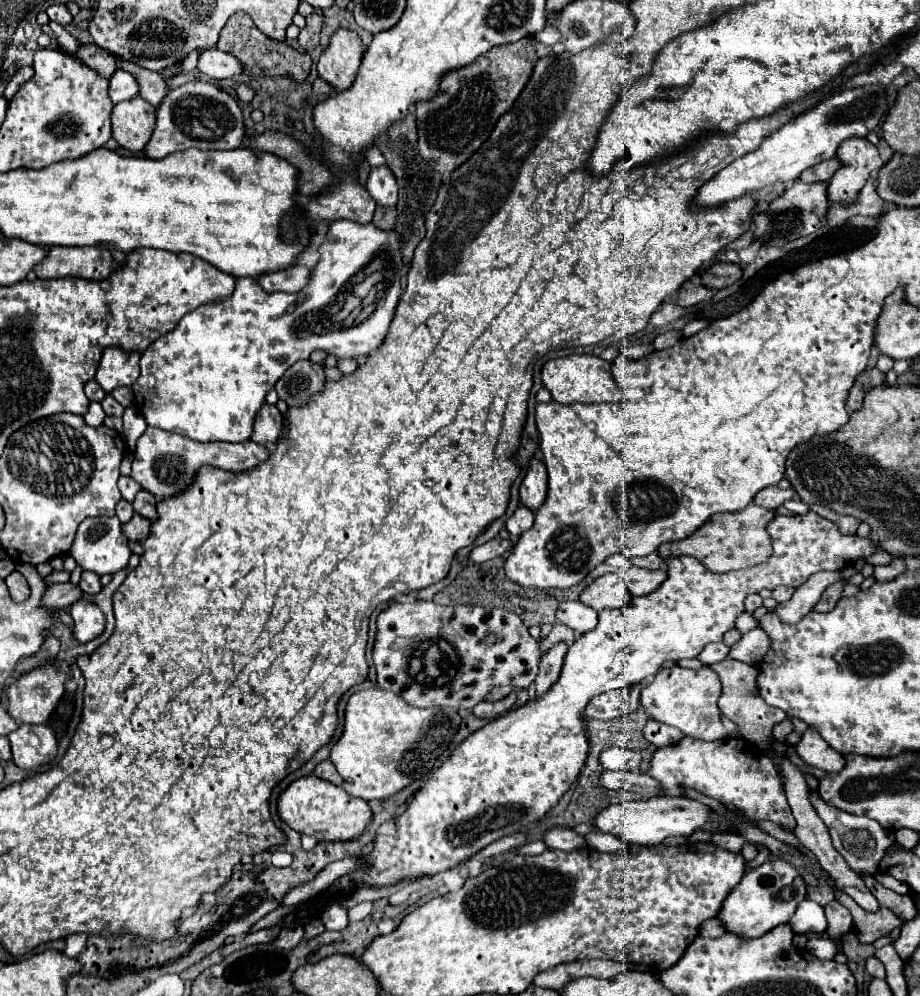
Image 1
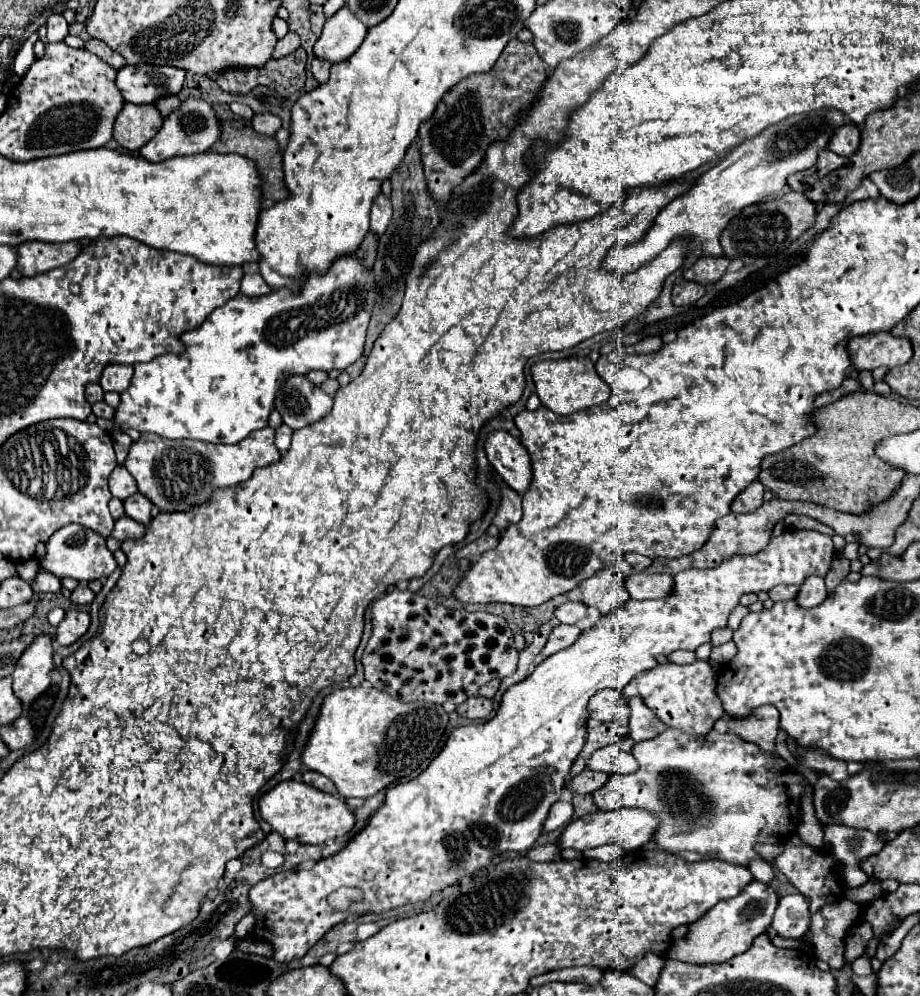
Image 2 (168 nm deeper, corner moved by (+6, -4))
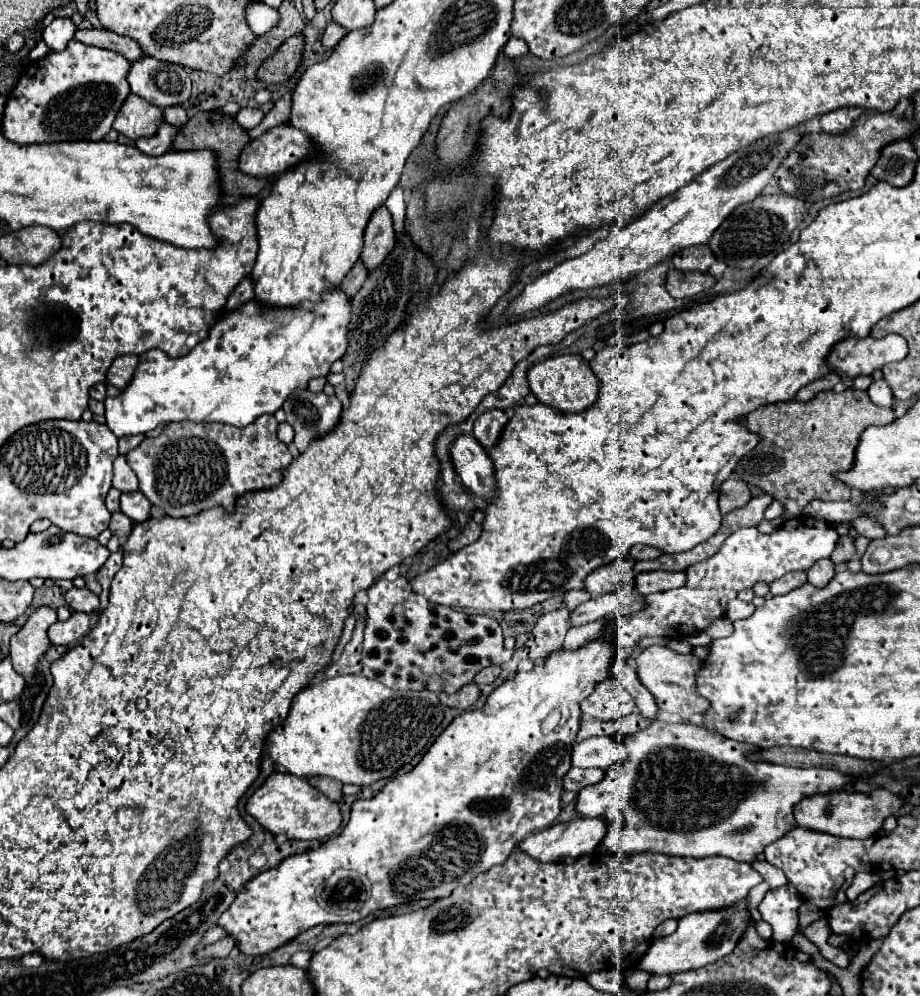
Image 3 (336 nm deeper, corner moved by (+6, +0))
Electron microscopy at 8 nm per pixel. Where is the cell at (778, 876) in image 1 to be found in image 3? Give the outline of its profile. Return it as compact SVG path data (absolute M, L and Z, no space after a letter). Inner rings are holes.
M743 899L731 907L685 915L679 919L679 927L673 935L655 939L651 943L651 947L645 953L639 967L651 975L653 973L673 975L673 973L683 973L689 969L705 967L709 963L723 959L725 955L729 955L749 925L751 925L751 909L747 905L747 899Z

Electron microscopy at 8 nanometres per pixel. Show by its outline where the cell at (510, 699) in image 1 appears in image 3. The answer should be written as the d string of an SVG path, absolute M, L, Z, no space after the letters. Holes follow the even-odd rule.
M475 683L465 685L461 691L457 691L457 695L439 695L441 703L447 707L457 707L457 709L469 709L477 703L481 691Z

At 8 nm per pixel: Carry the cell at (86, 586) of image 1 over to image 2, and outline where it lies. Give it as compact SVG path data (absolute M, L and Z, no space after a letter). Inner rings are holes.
M83 583L71 593L71 601L77 605L89 605L89 603L93 603L93 599L95 599L95 593Z

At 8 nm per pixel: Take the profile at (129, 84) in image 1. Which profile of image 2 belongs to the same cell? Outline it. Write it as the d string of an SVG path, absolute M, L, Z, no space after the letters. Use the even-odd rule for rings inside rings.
M139 63L137 67L125 65L117 73L117 87L125 101L137 105L153 105L161 97L177 95L183 87L185 71L177 67L161 67Z

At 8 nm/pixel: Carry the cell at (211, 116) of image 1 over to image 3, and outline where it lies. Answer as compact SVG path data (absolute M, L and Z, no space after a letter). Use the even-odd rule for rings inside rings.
M163 123L159 127L159 131L153 135L153 137L147 137L147 139L137 139L135 141L135 147L139 151L143 151L145 155L165 155L167 151L171 151L173 147L173 141L177 139L181 127L175 127L175 125L169 125L169 123Z

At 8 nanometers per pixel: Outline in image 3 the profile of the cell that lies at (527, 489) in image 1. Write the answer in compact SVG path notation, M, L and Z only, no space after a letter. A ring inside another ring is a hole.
M493 409L493 411L487 411L483 413L477 421L475 421L475 427L473 427L473 435L475 439L485 447L485 449L493 449L499 439L501 439L501 433L503 433L503 425L507 425L509 417L505 411L501 409Z

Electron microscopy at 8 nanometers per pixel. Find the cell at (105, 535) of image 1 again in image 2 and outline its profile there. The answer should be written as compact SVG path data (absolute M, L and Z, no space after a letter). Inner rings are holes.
M65 525L65 527L57 529L45 543L45 555L37 557L37 561L43 571L55 575L57 579L71 577L81 583L87 583L93 579L105 579L117 567L113 553L105 545L105 539L101 535L97 535L95 531L81 527L81 525Z

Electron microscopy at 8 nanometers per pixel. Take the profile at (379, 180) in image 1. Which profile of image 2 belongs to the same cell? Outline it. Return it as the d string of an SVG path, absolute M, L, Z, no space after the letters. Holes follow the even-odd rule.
M379 193L379 197L373 203L373 209L371 209L371 233L381 237L389 227L391 215L393 215L391 201L383 193Z

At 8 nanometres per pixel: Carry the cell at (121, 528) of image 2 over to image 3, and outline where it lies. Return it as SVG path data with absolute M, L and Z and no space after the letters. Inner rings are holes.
M115 511L111 517L111 523L109 523L109 529L113 535L125 539L125 537L129 537L129 533L133 529L133 521L127 515L123 515L121 511Z

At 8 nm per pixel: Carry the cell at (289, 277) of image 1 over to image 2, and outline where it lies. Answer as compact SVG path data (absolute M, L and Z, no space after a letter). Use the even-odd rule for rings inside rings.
M245 275L241 281L241 293L247 297L259 297L265 293L271 293L269 285L261 279L261 275Z

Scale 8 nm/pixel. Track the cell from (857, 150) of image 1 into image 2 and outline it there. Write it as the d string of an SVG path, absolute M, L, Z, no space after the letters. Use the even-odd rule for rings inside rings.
M845 123L845 127L837 127L833 131L833 139L829 141L829 149L837 155L853 155L859 147L861 131L855 123Z

